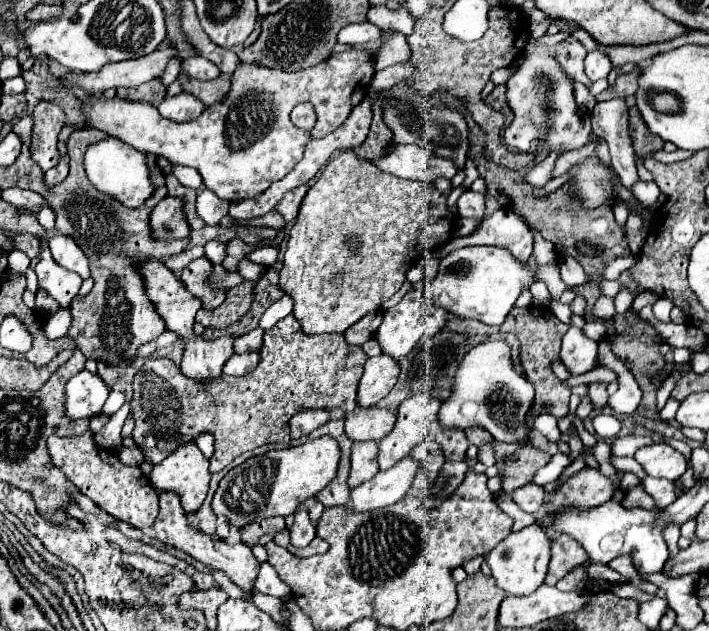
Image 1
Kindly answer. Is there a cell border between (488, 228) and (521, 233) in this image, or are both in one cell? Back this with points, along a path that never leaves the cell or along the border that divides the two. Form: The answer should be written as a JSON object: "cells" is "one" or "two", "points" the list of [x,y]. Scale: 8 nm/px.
{"cells":"one","points":[[504,228]]}

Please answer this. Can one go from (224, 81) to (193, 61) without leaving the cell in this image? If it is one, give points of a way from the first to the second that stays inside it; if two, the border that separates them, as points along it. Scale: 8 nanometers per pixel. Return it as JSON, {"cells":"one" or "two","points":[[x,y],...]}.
{"cells":"two","points":[[182,72],[190,76],[190,78],[203,81],[214,80],[221,73]]}

